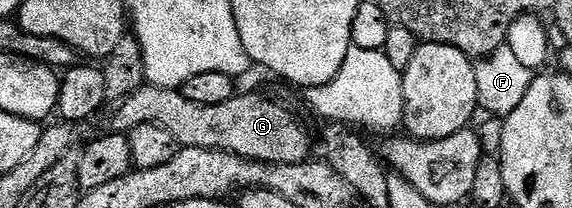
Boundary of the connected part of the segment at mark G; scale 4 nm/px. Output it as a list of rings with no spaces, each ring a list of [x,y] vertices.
[[[154,82],[148,83],[146,86],[139,88],[131,96],[122,97],[119,109],[111,116],[111,128],[110,131],[115,134],[126,134],[132,132],[137,126],[145,126],[146,124],[156,124],[161,126],[165,130],[169,130],[169,134],[173,134],[173,138],[177,138],[177,142],[180,146],[185,148],[219,148],[223,152],[232,152],[237,154],[241,158],[246,160],[256,160],[262,164],[302,164],[308,159],[307,156],[311,152],[311,136],[307,133],[307,128],[286,108],[283,104],[278,104],[275,100],[270,100],[267,96],[243,96],[243,94],[237,94],[233,98],[229,98],[229,102],[221,102],[217,106],[197,106],[197,102],[189,102],[189,98],[185,98],[185,94],[182,90],[177,88],[158,88]]]

